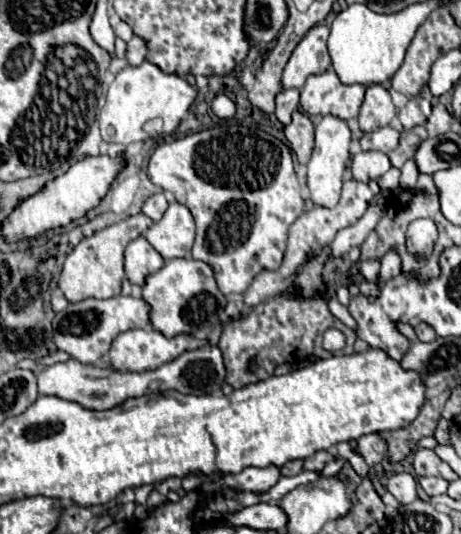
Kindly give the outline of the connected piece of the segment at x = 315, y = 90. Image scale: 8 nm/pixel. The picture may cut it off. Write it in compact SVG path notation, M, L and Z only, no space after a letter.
M333 70L309 76L301 90L301 108L307 114L333 114L341 120L355 118L363 102L365 86L343 84Z

